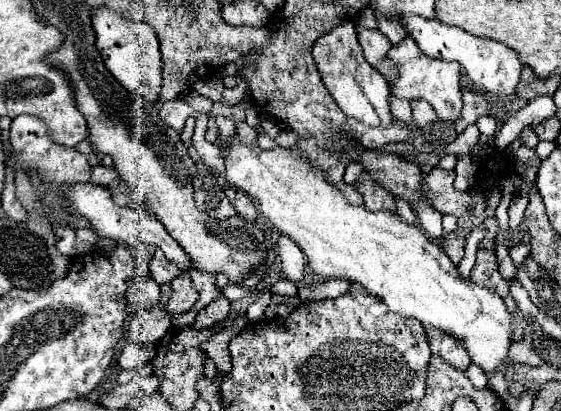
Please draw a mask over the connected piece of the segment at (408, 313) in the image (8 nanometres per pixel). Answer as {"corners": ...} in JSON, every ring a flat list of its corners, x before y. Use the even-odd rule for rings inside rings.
{"corners":[[236,135,230,137,228,141,222,141,222,139,218,137,216,143,218,143,220,147,222,147,222,145,224,145,224,147,230,145,230,149,224,153,224,165,226,165,226,179,228,179,228,183,234,185,234,187,238,187,238,189,242,189,242,191,246,191,252,199,258,201,262,215,264,215,282,235,288,235,292,241,296,241,298,247,306,253,308,265,312,267,314,273,318,273,318,275,322,275,322,277,328,277,328,279,348,279,348,281,356,281,356,283,360,283,370,295,380,297,380,299,388,305,388,311,398,313,398,315,404,315,404,317,414,317,414,319,418,319,418,321,422,321,422,323,428,323,428,325,432,325,432,327,436,327,436,329,442,329,444,333,448,333,448,335,452,335,454,339,458,339,460,345,464,345,464,349,468,351,472,363,478,365,478,367,482,367,484,373,508,373,508,371,510,371,510,365,514,365,514,361,508,357,510,345,514,343,514,339,512,339,512,337,514,337,514,329,512,329,512,317,514,317,514,313,508,311,508,307,504,305,504,301,502,301,502,297,500,297,498,293,494,293,494,291,490,291,490,289,486,289,486,287,474,285,470,279,464,279,464,277,458,273,458,267,456,267,456,265,450,261,450,257,446,255,446,251,444,251,442,247,434,245,434,243,430,241,430,237,422,233,420,227,408,225,408,223,404,223,398,215,390,215,390,213,386,213,386,211,372,213,372,211,368,211,368,209,364,209,364,207,348,205,348,201,344,199,342,191,340,191,336,185,332,185,320,171,312,171,310,163,298,157,298,149,296,149,296,147,292,147,292,149,280,149,280,147,278,147,278,149,272,149,272,151,262,151,260,147,246,147,244,143,238,141]]}

